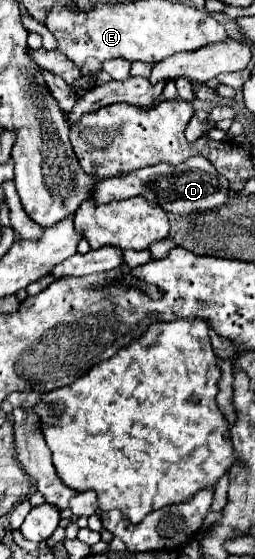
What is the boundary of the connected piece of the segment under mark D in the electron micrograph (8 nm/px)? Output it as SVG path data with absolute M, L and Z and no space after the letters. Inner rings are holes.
M192 156L178 166L156 164L150 168L136 170L130 176L100 180L96 192L92 194L92 198L96 198L98 204L106 204L112 200L126 200L134 196L144 196L150 202L158 202L168 214L206 212L206 210L220 208L228 202L228 182L226 178L222 178L222 174L214 170L214 166L206 158Z

